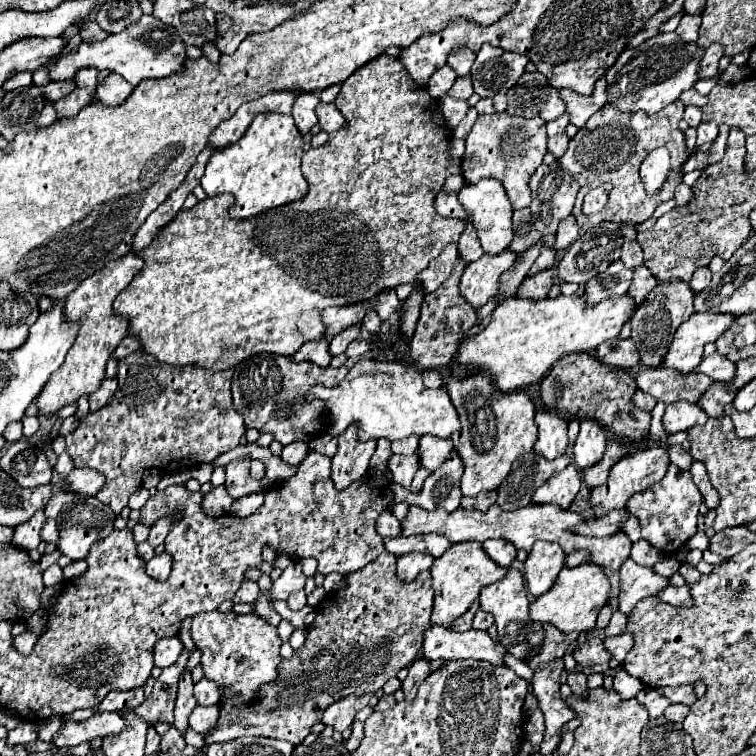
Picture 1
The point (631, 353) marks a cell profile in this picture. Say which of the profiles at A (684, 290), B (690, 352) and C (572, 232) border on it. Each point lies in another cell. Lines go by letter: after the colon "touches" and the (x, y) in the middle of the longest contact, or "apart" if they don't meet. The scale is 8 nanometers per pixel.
A: touches (637, 349)
B: apart
C: apart

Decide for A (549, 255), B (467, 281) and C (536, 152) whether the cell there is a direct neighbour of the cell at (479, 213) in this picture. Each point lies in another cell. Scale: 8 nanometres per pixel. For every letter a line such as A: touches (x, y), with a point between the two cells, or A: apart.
A: apart
B: touches (495, 254)
C: touches (502, 186)

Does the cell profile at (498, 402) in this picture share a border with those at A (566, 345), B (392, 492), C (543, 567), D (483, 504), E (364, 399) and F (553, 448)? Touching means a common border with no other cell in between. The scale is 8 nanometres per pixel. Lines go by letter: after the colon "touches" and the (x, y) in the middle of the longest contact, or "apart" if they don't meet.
A: touches (493, 384)
B: touches (462, 471)
C: apart
D: touches (479, 494)
E: touches (455, 409)
F: touches (537, 431)

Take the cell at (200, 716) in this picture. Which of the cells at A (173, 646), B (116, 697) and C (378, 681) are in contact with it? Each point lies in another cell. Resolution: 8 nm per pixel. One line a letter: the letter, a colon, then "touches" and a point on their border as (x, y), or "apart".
A: apart
B: apart
C: touches (217, 722)

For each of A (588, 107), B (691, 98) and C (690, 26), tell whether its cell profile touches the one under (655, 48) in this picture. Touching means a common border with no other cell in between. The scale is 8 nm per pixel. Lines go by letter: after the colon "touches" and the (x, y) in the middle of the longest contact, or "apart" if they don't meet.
A: touches (605, 91)
B: touches (683, 91)
C: touches (683, 38)

